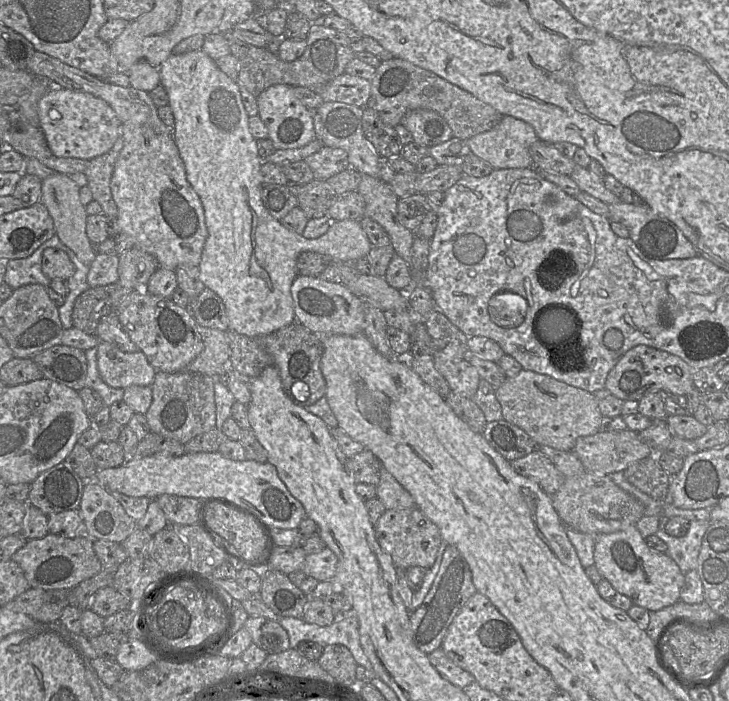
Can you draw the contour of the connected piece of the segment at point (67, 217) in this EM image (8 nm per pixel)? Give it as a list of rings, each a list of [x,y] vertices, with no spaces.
[[[55,172],[42,180],[40,203],[48,210],[53,219],[55,233],[78,259],[90,266],[98,253],[98,245],[92,243],[86,234],[87,212],[79,197],[79,186],[71,180],[69,175]]]

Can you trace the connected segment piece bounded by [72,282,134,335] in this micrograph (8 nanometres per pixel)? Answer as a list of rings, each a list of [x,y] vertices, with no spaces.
[[[119,282],[88,288],[74,302],[73,326],[89,335],[96,335],[100,320],[112,313],[117,314],[120,303],[133,290]]]

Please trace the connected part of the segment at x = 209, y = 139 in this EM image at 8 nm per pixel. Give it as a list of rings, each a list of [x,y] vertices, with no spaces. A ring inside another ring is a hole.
[[[202,49],[180,55],[171,54],[159,67],[159,72],[160,83],[167,91],[169,105],[175,117],[174,141],[185,165],[187,180],[198,194],[204,209],[208,235],[203,247],[201,261],[199,263],[200,280],[206,288],[209,288],[221,298],[225,307],[229,330],[248,337],[257,337],[269,334],[292,324],[296,318],[291,296],[291,285],[298,275],[296,267],[298,256],[303,252],[311,251],[329,257],[332,263],[354,264],[358,259],[365,257],[372,248],[372,245],[361,226],[360,220],[332,221],[328,231],[316,239],[304,238],[301,234],[297,234],[285,228],[281,224],[280,220],[275,219],[266,210],[261,200],[260,166],[262,160],[258,155],[257,139],[252,136],[249,129],[249,115],[244,108],[237,82],[221,71],[216,65],[215,60],[210,58]]]

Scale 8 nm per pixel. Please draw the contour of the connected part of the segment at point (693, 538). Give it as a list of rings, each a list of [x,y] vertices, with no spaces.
[[[708,520],[691,521],[688,532],[682,537],[671,536],[664,529],[655,533],[667,544],[665,553],[676,562],[683,573],[697,570],[702,540],[710,524],[711,521]]]

